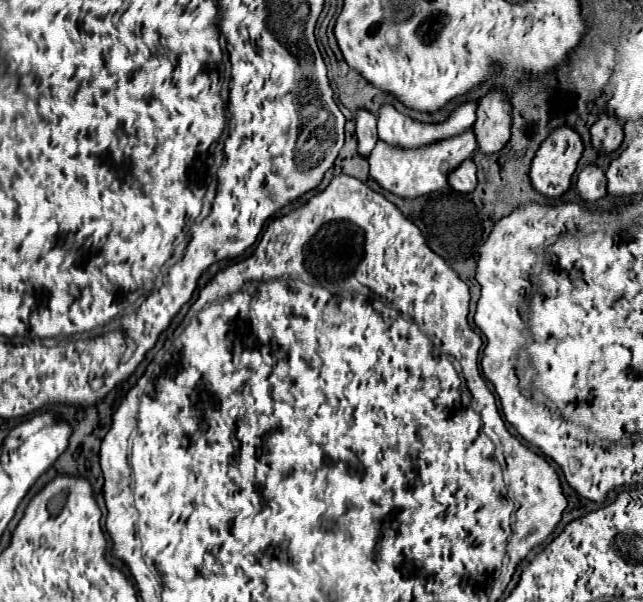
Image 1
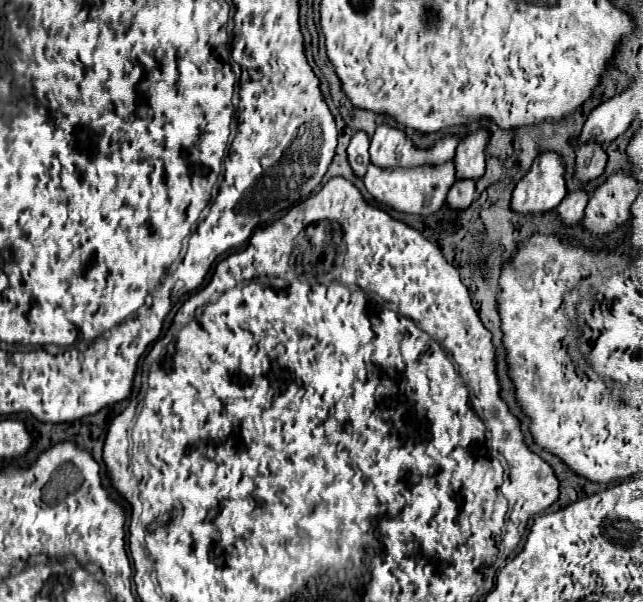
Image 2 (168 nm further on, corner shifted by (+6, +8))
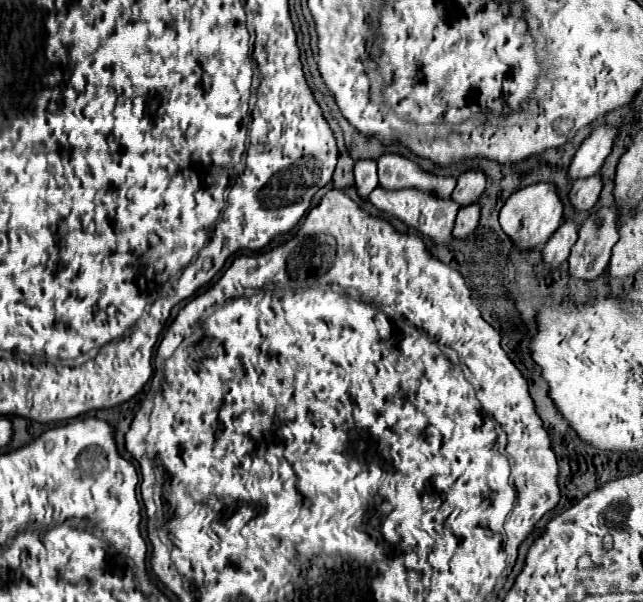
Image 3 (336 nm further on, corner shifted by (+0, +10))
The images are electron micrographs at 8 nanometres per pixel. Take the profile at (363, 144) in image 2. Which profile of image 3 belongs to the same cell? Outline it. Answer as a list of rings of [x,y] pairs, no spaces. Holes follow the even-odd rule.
[[[373,160],[355,162],[355,186],[357,186],[357,194],[363,200],[367,200],[369,194],[377,188],[377,166]]]

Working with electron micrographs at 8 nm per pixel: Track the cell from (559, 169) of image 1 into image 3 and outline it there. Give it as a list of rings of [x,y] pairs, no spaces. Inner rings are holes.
[[[541,182],[541,184],[533,184],[533,186],[527,186],[527,188],[515,192],[501,208],[499,222],[501,222],[501,228],[505,230],[505,234],[511,238],[511,244],[515,246],[515,250],[529,252],[539,246],[545,246],[547,238],[561,224],[561,216],[563,216],[563,204],[557,196],[555,186]]]

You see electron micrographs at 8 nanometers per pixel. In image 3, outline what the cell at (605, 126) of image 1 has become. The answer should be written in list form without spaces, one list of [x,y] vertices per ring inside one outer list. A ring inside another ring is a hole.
[[[589,176],[589,178],[583,178],[583,180],[575,180],[573,188],[569,190],[571,206],[579,212],[591,210],[595,206],[597,198],[599,198],[601,188],[603,188],[603,184],[601,184],[599,176]]]

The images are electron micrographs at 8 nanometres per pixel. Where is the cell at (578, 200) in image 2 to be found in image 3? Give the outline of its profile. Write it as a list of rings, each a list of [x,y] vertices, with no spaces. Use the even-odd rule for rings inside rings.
[[[569,220],[563,222],[555,234],[549,238],[549,242],[543,246],[541,250],[541,260],[549,266],[549,268],[557,268],[561,262],[567,260],[571,246],[577,240],[577,226]]]

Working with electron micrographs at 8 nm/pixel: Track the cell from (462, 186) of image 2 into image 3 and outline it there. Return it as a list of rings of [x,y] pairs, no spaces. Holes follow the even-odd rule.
[[[477,204],[465,206],[465,208],[459,210],[459,214],[457,214],[455,228],[453,228],[453,236],[455,236],[457,240],[465,240],[465,238],[469,238],[469,234],[477,228],[477,224],[479,224],[479,206],[477,206]]]

